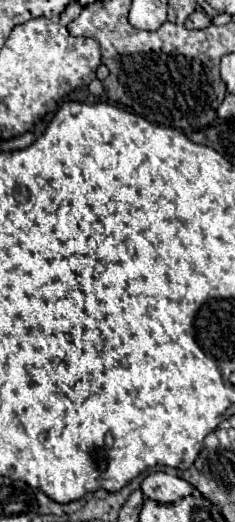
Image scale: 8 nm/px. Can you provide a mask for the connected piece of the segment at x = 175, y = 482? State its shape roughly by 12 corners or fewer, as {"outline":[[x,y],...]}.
{"outline":[[152,472],[140,490],[144,498],[170,504],[194,486],[166,472]]}

